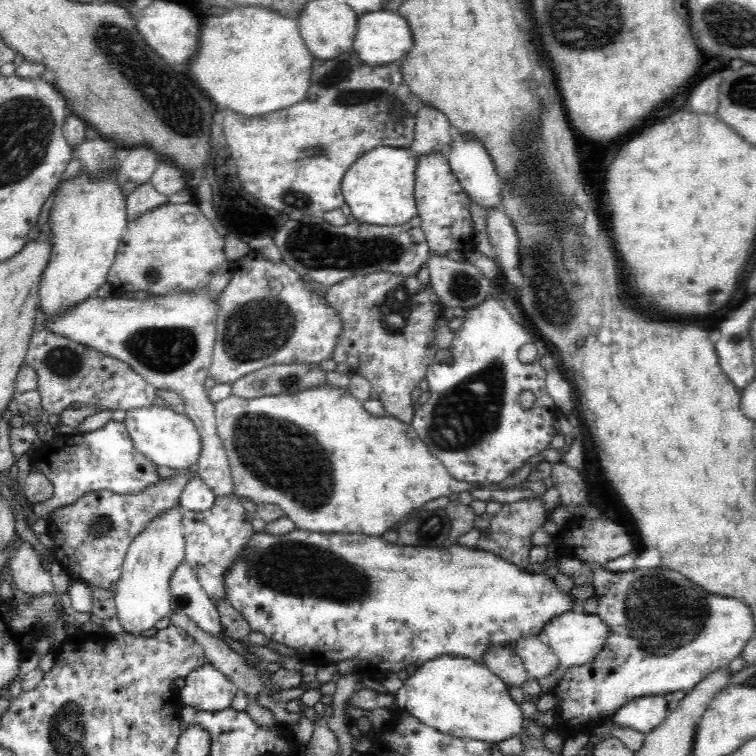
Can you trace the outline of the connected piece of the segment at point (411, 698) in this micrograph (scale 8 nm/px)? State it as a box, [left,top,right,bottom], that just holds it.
[394,655,524,743]

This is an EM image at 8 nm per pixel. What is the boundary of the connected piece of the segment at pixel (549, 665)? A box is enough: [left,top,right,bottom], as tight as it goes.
[515,635,559,678]

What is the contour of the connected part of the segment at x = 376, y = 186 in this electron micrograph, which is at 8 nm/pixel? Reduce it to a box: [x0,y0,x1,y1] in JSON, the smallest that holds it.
[341,146,417,226]

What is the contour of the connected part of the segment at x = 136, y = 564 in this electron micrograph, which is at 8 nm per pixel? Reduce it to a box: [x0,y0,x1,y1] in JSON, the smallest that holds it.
[115,506,185,636]

